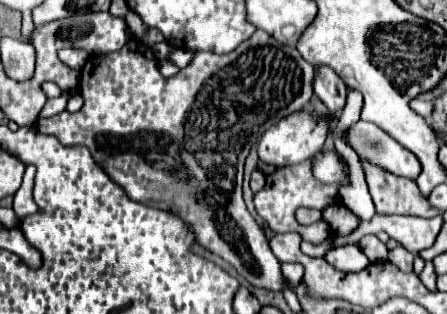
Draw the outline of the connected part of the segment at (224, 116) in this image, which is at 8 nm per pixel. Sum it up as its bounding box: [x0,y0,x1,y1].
[36,29,314,293]

